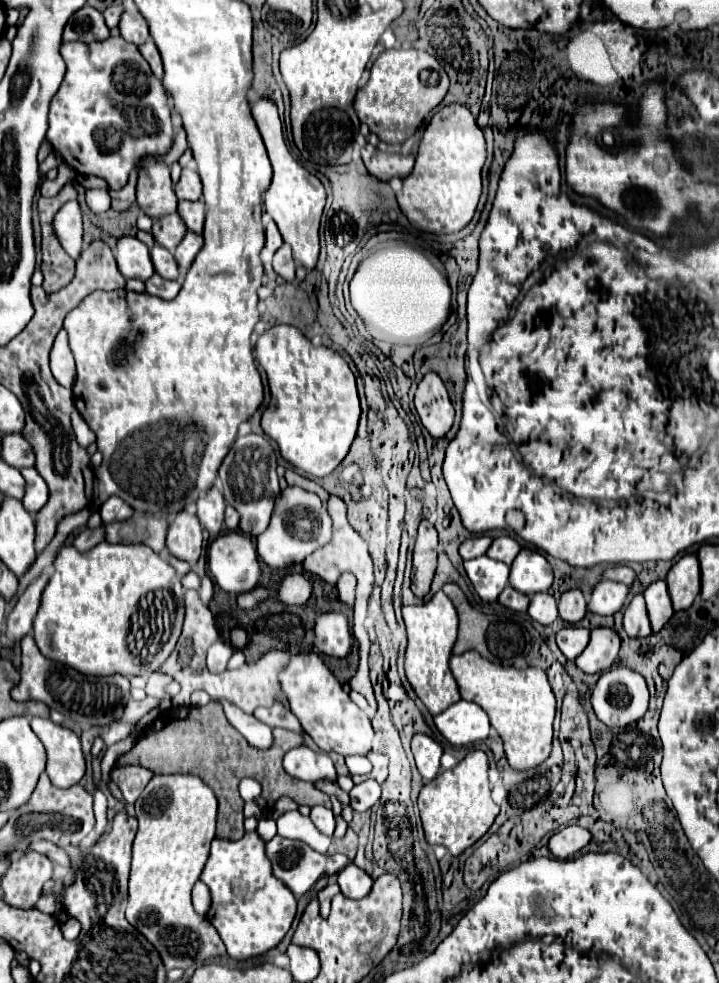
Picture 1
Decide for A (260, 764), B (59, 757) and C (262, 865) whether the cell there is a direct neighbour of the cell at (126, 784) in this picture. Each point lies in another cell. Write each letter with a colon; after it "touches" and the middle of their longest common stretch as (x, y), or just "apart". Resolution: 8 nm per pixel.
A: touches (141, 766)
B: apart
C: apart

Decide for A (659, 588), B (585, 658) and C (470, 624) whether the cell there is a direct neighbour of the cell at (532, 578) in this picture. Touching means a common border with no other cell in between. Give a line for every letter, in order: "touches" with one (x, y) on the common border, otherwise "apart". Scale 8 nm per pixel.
A: apart
B: apart
C: apart

